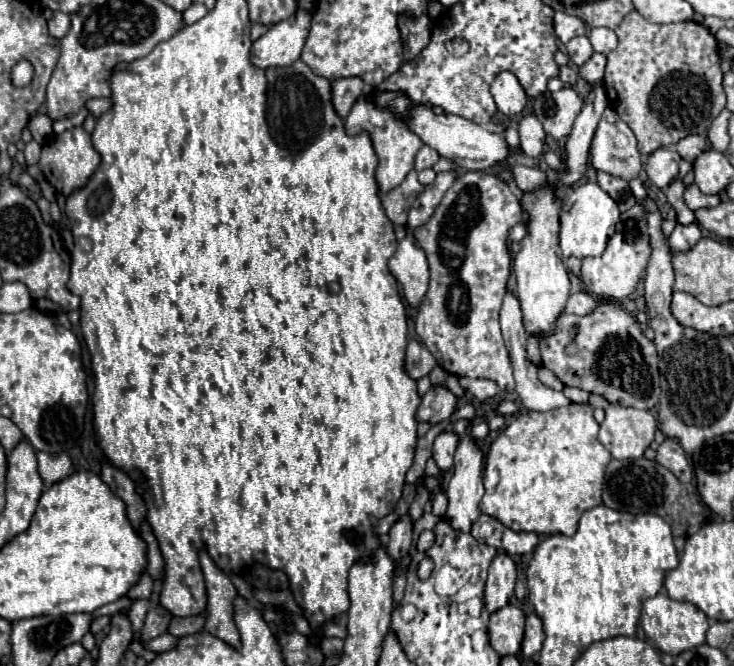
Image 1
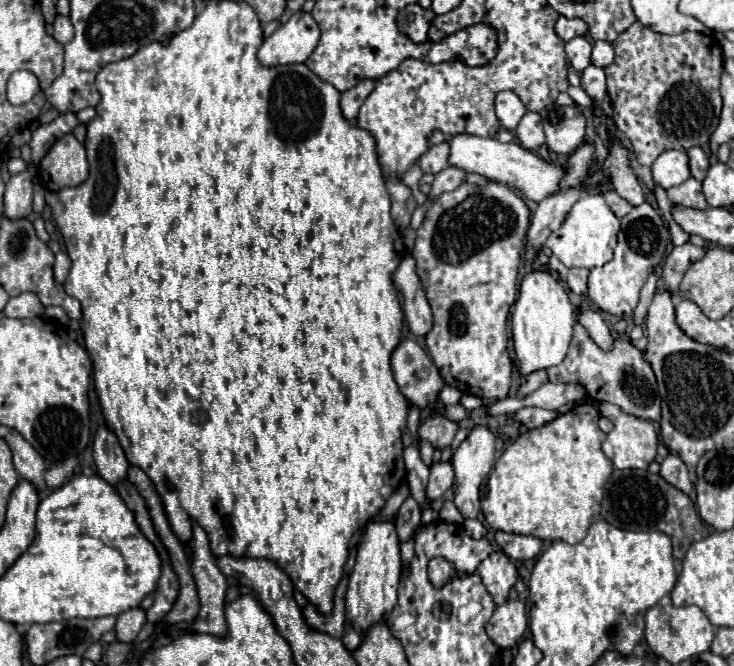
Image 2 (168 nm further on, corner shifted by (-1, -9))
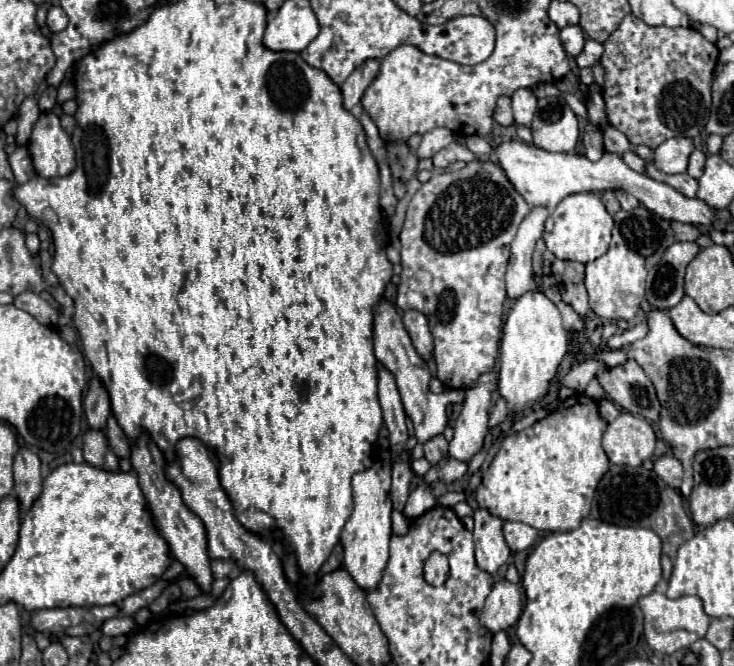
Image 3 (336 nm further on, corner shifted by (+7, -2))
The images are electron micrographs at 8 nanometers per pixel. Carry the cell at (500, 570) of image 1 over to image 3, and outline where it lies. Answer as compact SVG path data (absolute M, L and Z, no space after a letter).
M477 509L473 519L475 519L473 537L475 537L477 567L491 573L491 575L495 575L499 571L499 567L511 555L511 551L509 551L509 547L503 539L503 533L501 533L503 521L493 517L485 509Z

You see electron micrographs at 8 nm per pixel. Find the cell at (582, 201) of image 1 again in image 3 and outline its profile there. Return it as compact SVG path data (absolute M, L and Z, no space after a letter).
M573 193L567 195L547 219L543 241L557 259L589 263L608 251L611 229L613 229L613 217L607 213L597 193Z

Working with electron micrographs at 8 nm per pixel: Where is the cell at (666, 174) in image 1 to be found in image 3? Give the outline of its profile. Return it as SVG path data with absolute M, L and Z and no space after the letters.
M685 137L667 139L653 151L653 165L663 173L685 173L693 145Z

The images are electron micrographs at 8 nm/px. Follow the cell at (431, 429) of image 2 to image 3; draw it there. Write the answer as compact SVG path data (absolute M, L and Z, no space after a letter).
M435 435L427 443L423 443L423 449L425 449L425 459L431 465L435 465L443 457L447 457L447 439L443 435Z

